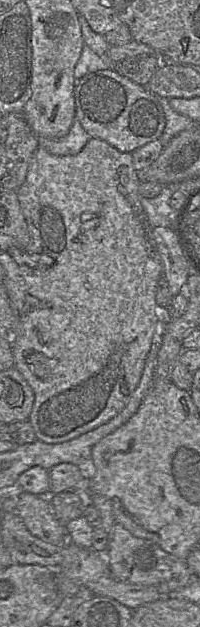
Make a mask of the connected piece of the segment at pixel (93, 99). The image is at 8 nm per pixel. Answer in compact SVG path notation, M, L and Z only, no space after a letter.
M107 68L76 79L74 87L76 119L91 138L106 141L120 152L132 153L158 140L165 127L165 115L159 98L139 85Z

